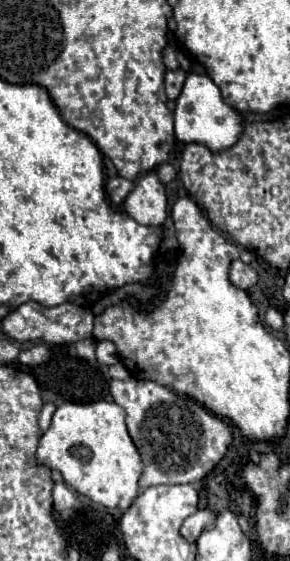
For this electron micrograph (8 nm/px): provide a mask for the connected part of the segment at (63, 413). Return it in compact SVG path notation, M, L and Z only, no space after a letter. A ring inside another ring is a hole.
M97 400L97 402L89 402L89 404L81 404L81 402L61 404L53 414L51 426L39 438L39 444L35 448L35 464L61 472L61 476L69 488L77 490L79 494L91 498L97 504L103 504L109 510L113 510L113 508L127 510L139 494L137 480L143 470L141 456L139 456L135 444L131 442L131 436L127 434L125 410L121 406L117 406L115 402Z

